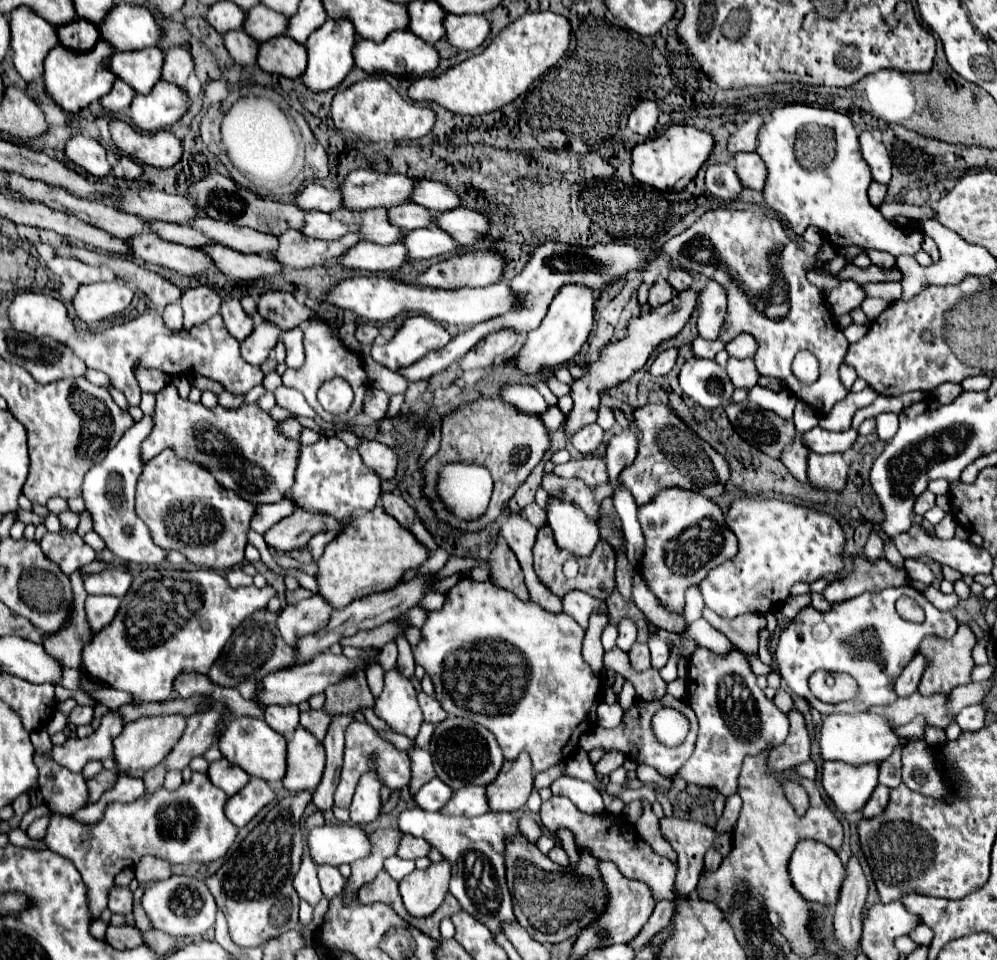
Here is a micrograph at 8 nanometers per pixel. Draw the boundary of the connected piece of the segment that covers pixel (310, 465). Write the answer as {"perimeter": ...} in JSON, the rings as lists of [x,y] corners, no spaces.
{"perimeter":[[[336,436],[320,438],[316,444],[300,444],[290,500],[296,508],[332,516],[346,526],[354,512],[372,510],[378,504],[380,478],[370,468],[364,468],[360,454],[356,450],[350,450],[342,440]]]}

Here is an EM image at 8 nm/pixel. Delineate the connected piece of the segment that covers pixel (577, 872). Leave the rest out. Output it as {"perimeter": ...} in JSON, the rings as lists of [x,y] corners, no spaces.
{"perimeter":[[[518,834],[506,840],[504,864],[508,888],[512,894],[514,916],[540,944],[554,944],[576,936],[600,914],[600,910],[604,910],[606,892],[596,868],[598,860],[592,856],[580,854],[578,868],[562,870],[558,864],[552,864],[552,860],[548,860],[548,856],[542,854],[536,844]]]}

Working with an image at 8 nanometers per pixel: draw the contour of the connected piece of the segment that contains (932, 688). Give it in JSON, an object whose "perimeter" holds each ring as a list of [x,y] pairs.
{"perimeter":[[[960,624],[958,632],[948,640],[938,638],[938,636],[926,636],[924,642],[920,644],[918,652],[926,658],[928,668],[924,670],[924,674],[920,678],[918,692],[922,696],[932,696],[936,692],[946,692],[948,694],[952,688],[956,688],[960,684],[968,684],[970,682],[970,672],[974,668],[974,660],[972,660],[974,644],[976,644],[976,636],[966,624]]]}

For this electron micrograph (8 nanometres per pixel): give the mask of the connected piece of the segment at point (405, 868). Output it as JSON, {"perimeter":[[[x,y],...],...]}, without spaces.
{"perimeter":[[[390,856],[384,860],[384,870],[394,878],[394,880],[402,880],[402,876],[406,876],[408,872],[414,870],[414,862],[410,860],[402,860],[398,856]]]}

